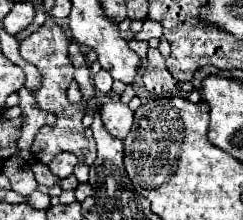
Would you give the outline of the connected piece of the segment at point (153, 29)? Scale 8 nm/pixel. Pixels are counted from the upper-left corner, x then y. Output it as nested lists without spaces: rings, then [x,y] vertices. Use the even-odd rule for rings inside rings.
[[[146,19],[146,21],[144,21],[144,27],[142,27],[142,31],[134,33],[134,39],[148,41],[148,39],[152,39],[152,37],[162,37],[162,27],[160,27],[156,21],[150,21],[150,19]]]

